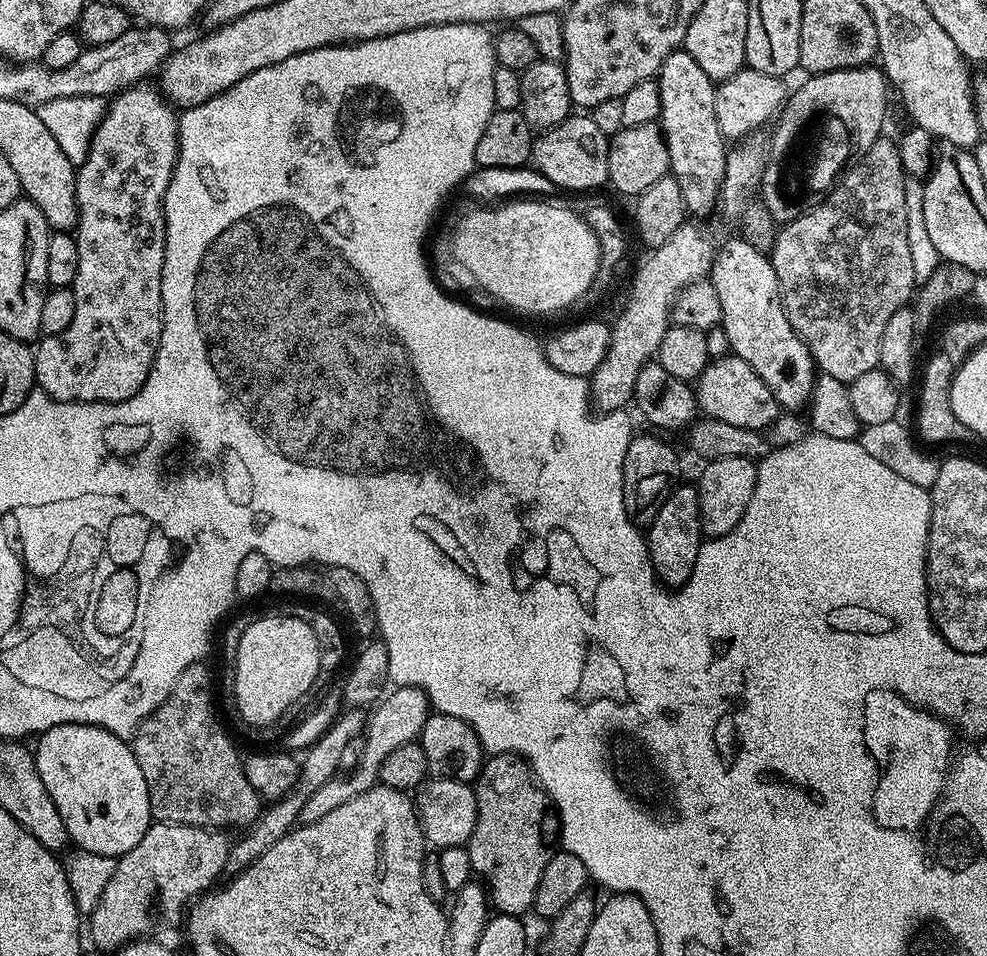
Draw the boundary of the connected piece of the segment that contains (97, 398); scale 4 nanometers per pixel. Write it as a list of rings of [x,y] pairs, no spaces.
[[[141,82],[117,92],[107,101],[104,116],[100,125],[92,135],[90,150],[86,158],[76,168],[76,201],[78,202],[78,222],[74,229],[76,245],[78,246],[78,274],[70,285],[74,294],[74,318],[70,326],[62,330],[57,336],[44,336],[35,345],[36,358],[36,384],[39,391],[45,392],[56,400],[65,400],[71,404],[117,404],[134,394],[142,387],[152,369],[152,363],[156,357],[156,351],[160,345],[162,334],[162,322],[164,321],[164,307],[162,306],[162,262],[166,250],[166,222],[164,221],[164,199],[166,190],[170,186],[172,171],[176,165],[176,159],[180,153],[180,122],[178,112],[173,105],[164,99],[159,87],[151,83]]]

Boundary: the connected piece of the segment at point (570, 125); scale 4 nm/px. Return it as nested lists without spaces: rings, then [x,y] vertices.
[[[569,114],[558,126],[541,131],[532,142],[531,167],[542,173],[557,189],[569,188],[572,192],[584,192],[587,188],[600,188],[608,184],[608,141],[610,136],[598,130],[588,114]]]

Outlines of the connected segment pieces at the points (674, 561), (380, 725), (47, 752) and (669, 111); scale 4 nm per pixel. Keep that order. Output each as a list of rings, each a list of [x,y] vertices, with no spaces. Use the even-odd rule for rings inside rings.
[[[681,483],[662,502],[662,510],[658,510],[658,518],[647,525],[646,539],[648,541],[648,557],[656,572],[656,579],[661,584],[675,590],[685,584],[698,562],[698,550],[702,543],[700,527],[700,503],[693,485]]]
[[[393,687],[371,709],[371,712],[362,733],[360,761],[347,774],[338,774],[333,780],[326,782],[326,786],[314,790],[314,794],[306,802],[306,806],[302,806],[300,824],[318,822],[318,818],[322,818],[326,814],[330,814],[330,810],[342,806],[342,802],[350,802],[350,798],[376,787],[380,779],[382,762],[386,762],[386,758],[390,754],[394,754],[394,750],[398,750],[398,746],[413,743],[419,737],[422,726],[426,726],[428,721],[430,705],[427,694],[420,688]]]
[[[59,724],[39,733],[37,740],[40,741],[34,744],[34,755],[38,774],[46,786],[46,794],[54,798],[54,806],[58,806],[58,814],[62,814],[69,841],[77,844],[75,847],[81,852],[117,858],[134,850],[134,846],[142,842],[142,834],[146,834],[154,821],[146,778],[142,778],[142,766],[138,766],[131,743],[125,737],[93,724]]]
[[[683,50],[672,52],[662,62],[658,73],[662,94],[662,110],[659,125],[664,130],[664,141],[670,154],[670,175],[682,190],[685,209],[693,217],[704,218],[712,207],[717,207],[724,186],[726,170],[726,141],[718,130],[718,118],[714,118],[716,84]]]

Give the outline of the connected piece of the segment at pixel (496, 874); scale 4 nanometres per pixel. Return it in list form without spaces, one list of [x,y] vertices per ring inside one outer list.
[[[513,752],[489,755],[474,781],[474,791],[476,829],[466,845],[472,871],[482,881],[491,907],[497,913],[523,917],[524,911],[536,903],[542,870],[546,870],[546,862],[550,862],[558,840],[554,805],[547,792],[536,783],[528,761]]]

